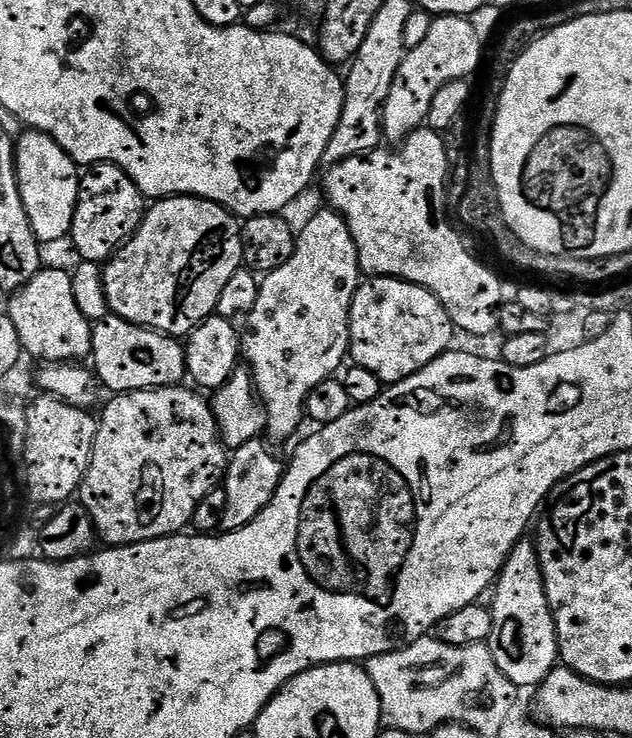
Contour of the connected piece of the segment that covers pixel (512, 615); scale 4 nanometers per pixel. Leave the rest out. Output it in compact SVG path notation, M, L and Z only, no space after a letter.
M522 538L518 543L512 547L510 554L506 558L506 562L500 567L500 575L497 576L492 595L494 594L493 602L490 602L492 610L492 622L491 622L491 638L486 641L491 654L494 655L494 660L498 663L498 668L502 670L504 676L510 678L513 685L517 688L524 690L524 688L536 688L539 684L545 680L546 677L557 667L559 663L559 648L557 646L557 630L556 623L553 620L552 609L549 606L548 595L545 592L544 575L542 574L542 566L540 565L540 552L536 549L535 543L531 539Z

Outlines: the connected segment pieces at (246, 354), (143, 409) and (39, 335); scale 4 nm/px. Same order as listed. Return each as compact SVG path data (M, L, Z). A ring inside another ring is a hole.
M331 210L323 211L324 212L314 213L313 216L305 222L304 229L299 229L296 238L296 249L291 258L282 266L278 266L272 272L267 273L267 275L260 280L258 302L254 302L254 310L248 313L246 317L248 329L243 329L240 337L240 351L242 353L243 363L252 374L252 382L256 386L256 394L260 397L260 402L264 405L264 413L268 416L268 425L266 427L267 435L272 435L276 440L288 440L299 430L300 423L305 423L306 420L304 403L310 394L310 390L314 390L314 386L318 386L324 380L333 379L333 377L345 367L346 361L350 356L350 349L348 346L348 343L350 342L350 310L352 309L352 303L354 302L354 294L360 289L362 283L360 259L358 258L356 243L350 234L350 230L346 226L346 222L337 212Z
M184 387L144 388L141 392L122 392L113 395L112 401L105 406L104 413L99 413L96 425L96 441L92 447L92 457L88 463L84 481L80 483L78 500L90 514L92 524L96 527L96 535L101 541L104 540L105 545L141 544L147 540L156 540L160 536L175 536L183 533L192 523L192 515L198 502L202 502L202 498L206 498L206 494L210 494L210 490L221 483L224 471L228 469L230 456L220 442L220 432L216 427L211 403L207 399L203 400L200 397L203 395L199 391L193 390L191 387L188 387L189 389Z
M41 267L39 272L23 284L17 292L11 293L12 300L6 308L10 322L18 330L20 347L36 360L44 360L45 365L71 364L84 362L92 355L93 321L78 310L78 301L74 299L72 273L60 268Z

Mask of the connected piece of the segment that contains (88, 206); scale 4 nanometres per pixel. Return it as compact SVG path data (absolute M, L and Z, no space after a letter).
M113 164L91 165L80 177L80 197L74 210L70 241L88 262L104 262L140 226L146 211L146 197L121 168Z

